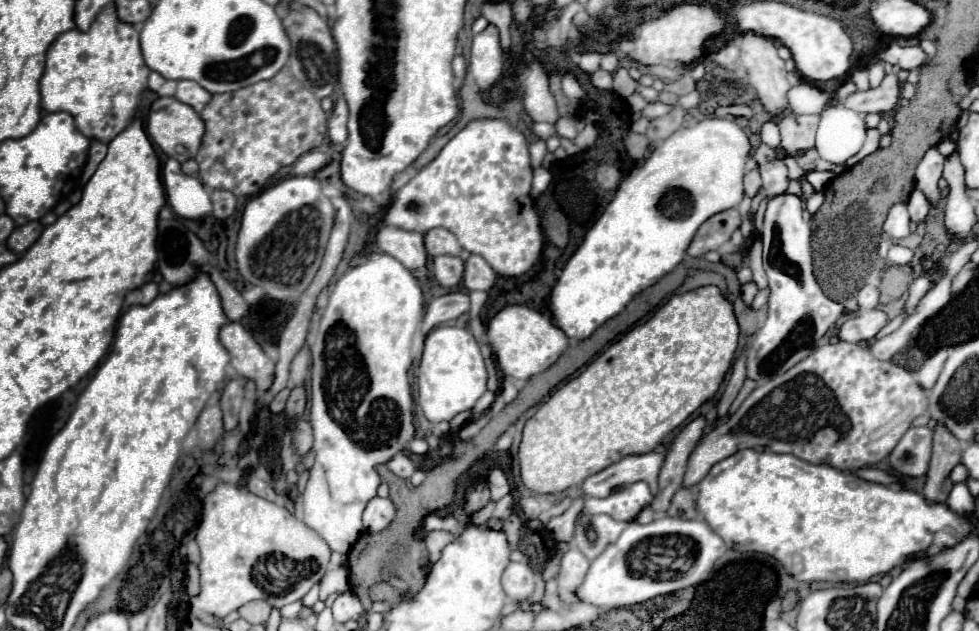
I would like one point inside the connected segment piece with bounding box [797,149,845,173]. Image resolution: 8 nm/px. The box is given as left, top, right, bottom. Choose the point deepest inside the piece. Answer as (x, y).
(809, 160)

